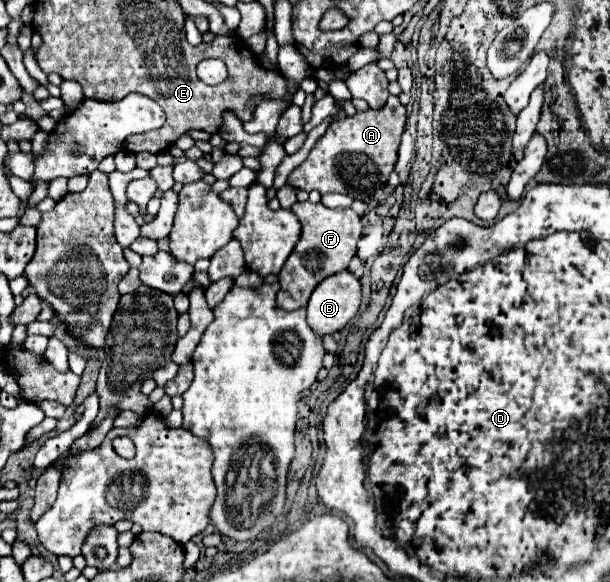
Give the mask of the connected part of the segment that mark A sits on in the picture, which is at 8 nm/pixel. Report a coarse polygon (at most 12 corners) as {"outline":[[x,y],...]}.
{"outline":[[406,108],[336,120],[288,184],[364,200],[386,186]]}

